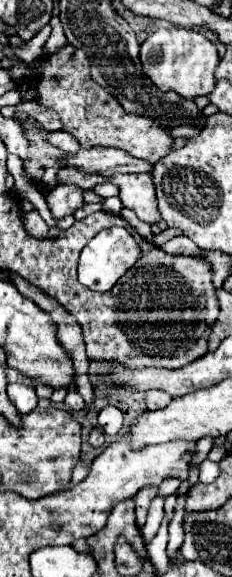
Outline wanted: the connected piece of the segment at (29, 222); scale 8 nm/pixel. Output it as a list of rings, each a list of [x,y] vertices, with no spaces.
[[[28,212],[28,214],[24,214],[24,228],[26,228],[26,232],[28,232],[32,238],[46,238],[46,232],[48,232],[48,226],[46,226],[46,222],[40,218],[38,212]]]

